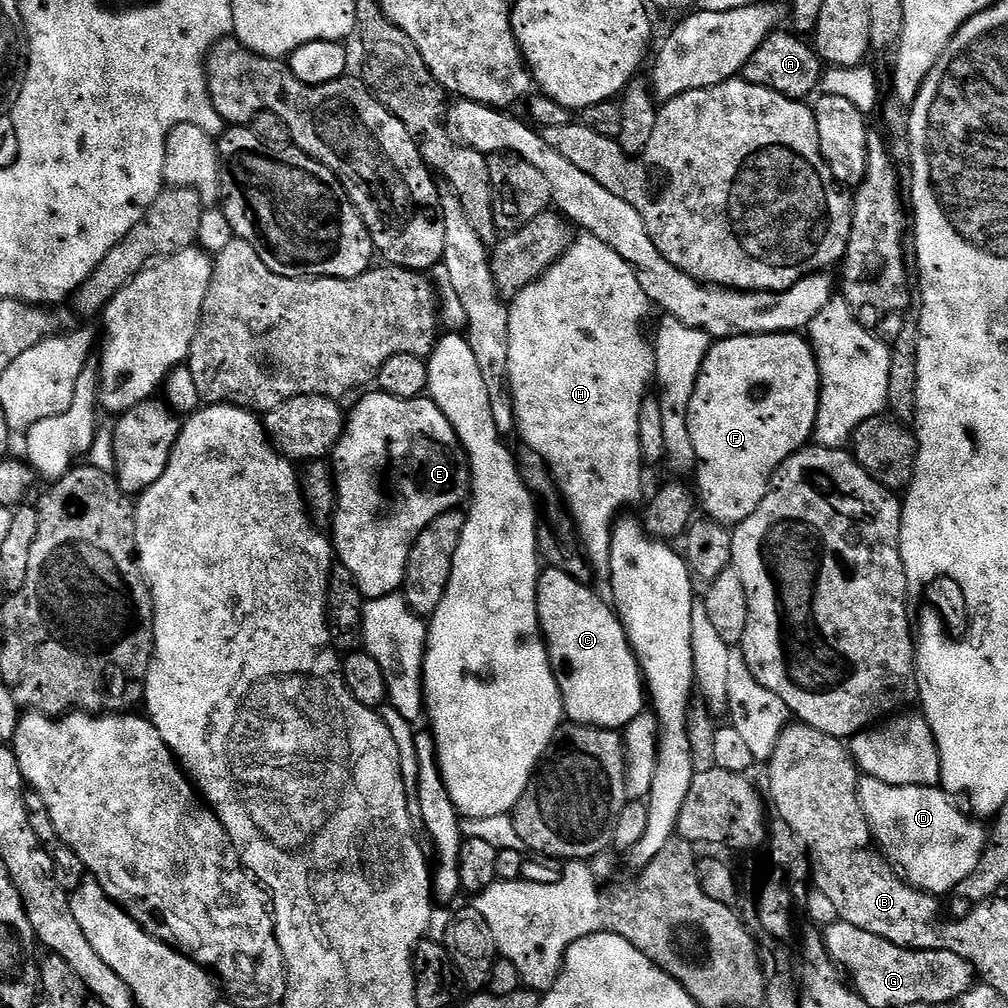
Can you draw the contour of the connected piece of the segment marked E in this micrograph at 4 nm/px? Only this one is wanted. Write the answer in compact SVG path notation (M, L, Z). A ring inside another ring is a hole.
M373 390L369 396L364 396L357 402L356 409L347 417L344 439L341 440L334 453L334 479L336 482L336 512L332 516L330 525L330 539L334 545L334 552L339 563L348 568L350 574L354 574L360 593L365 598L373 600L391 596L403 589L404 575L408 572L408 563L414 542L422 534L422 530L426 530L426 526L430 522L434 522L434 518L459 509L469 499L472 490L472 467L468 465L468 455L464 447L460 445L458 434L452 429L452 424L446 418L446 414L442 414L440 407L431 398L403 400L394 398L385 392Z

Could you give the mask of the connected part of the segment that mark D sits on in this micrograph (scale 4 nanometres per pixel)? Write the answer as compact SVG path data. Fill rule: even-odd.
M864 776L860 782L860 801L868 824L872 827L872 839L878 845L879 851L899 869L913 888L931 892L937 898L943 897L943 892L955 893L959 884L976 872L990 839L986 828L980 825L983 823L975 815L967 811L964 813L951 799L955 800L940 786L894 786L873 776Z

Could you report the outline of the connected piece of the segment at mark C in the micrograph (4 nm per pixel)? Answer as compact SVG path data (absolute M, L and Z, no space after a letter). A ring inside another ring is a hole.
M545 567L540 574L540 585L538 586L538 614L540 615L540 630L548 645L548 661L552 663L552 673L556 675L556 681L560 687L560 695L564 698L564 714L572 724L588 724L592 728L611 728L613 730L623 730L627 728L631 720L639 712L646 708L646 685L640 670L640 664L632 652L632 645L628 643L628 635L620 625L620 618L615 611L605 601L601 600L595 591L588 589L589 585L583 580L576 580L563 567Z

